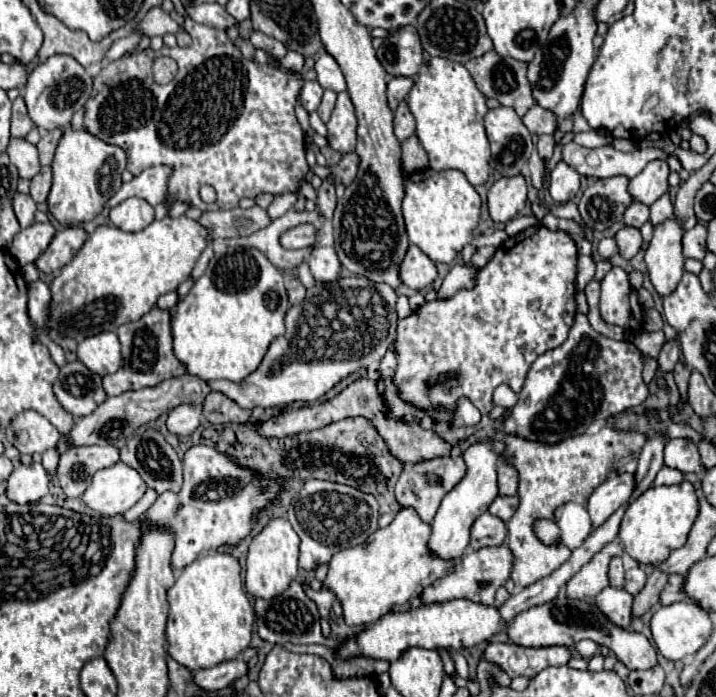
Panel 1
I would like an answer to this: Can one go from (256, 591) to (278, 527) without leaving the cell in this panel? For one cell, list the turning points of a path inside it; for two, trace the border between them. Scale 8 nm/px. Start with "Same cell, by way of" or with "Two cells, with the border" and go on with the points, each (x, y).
Same cell, by way of (256, 588), (267, 543)

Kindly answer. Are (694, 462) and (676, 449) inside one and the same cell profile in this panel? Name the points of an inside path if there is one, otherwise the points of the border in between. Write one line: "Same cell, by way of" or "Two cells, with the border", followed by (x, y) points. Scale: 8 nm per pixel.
Same cell, by way of (683, 464)

